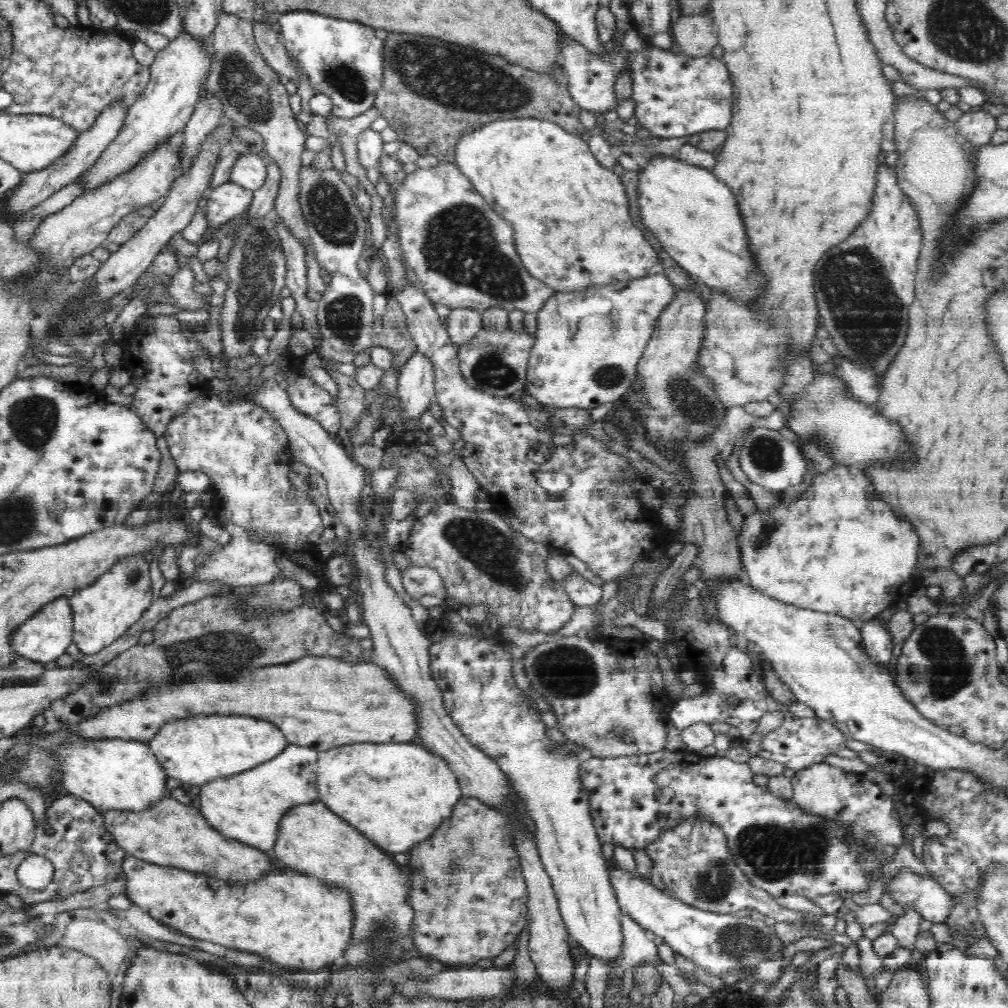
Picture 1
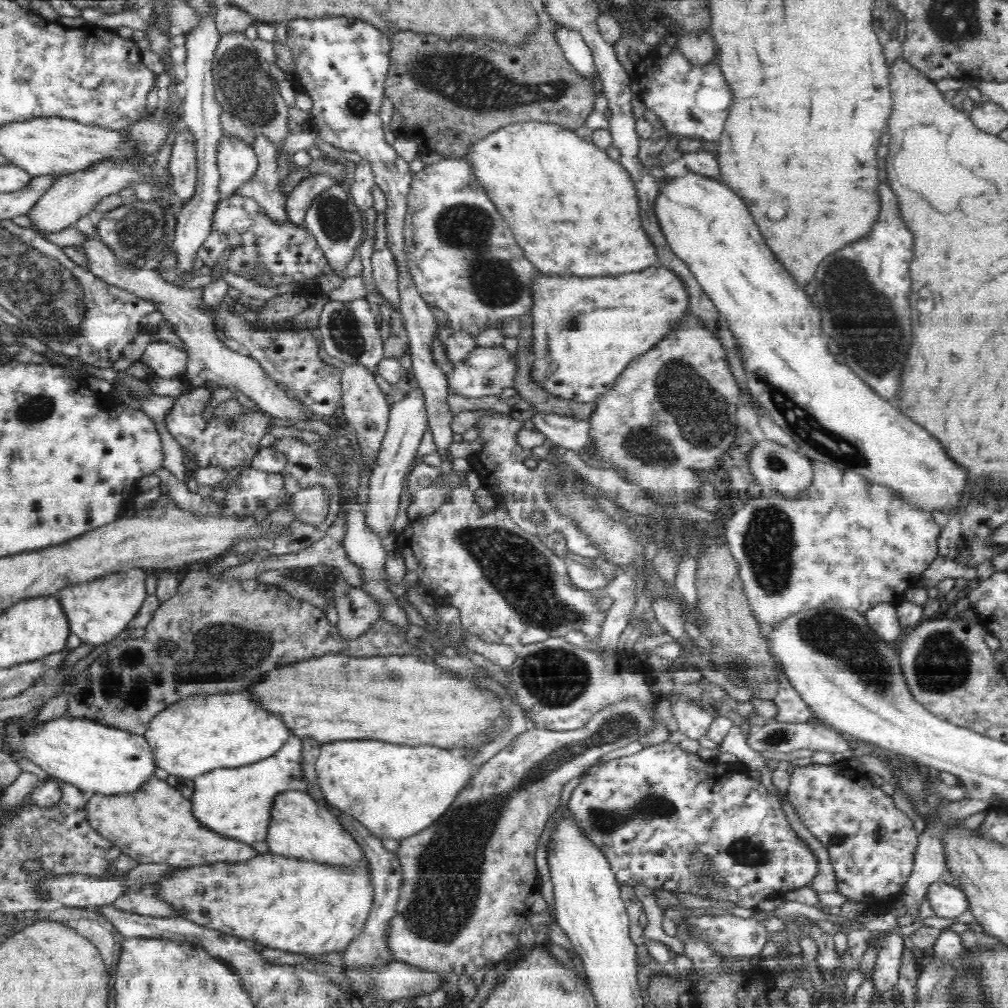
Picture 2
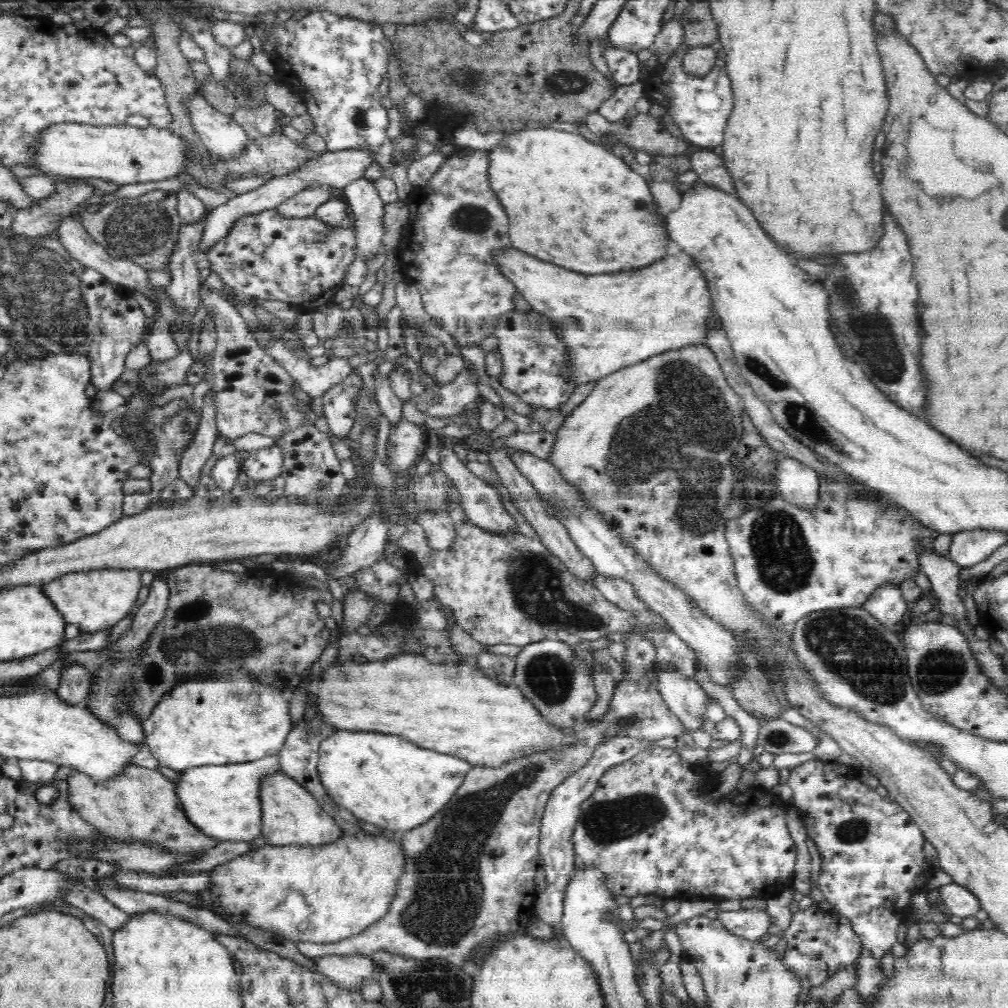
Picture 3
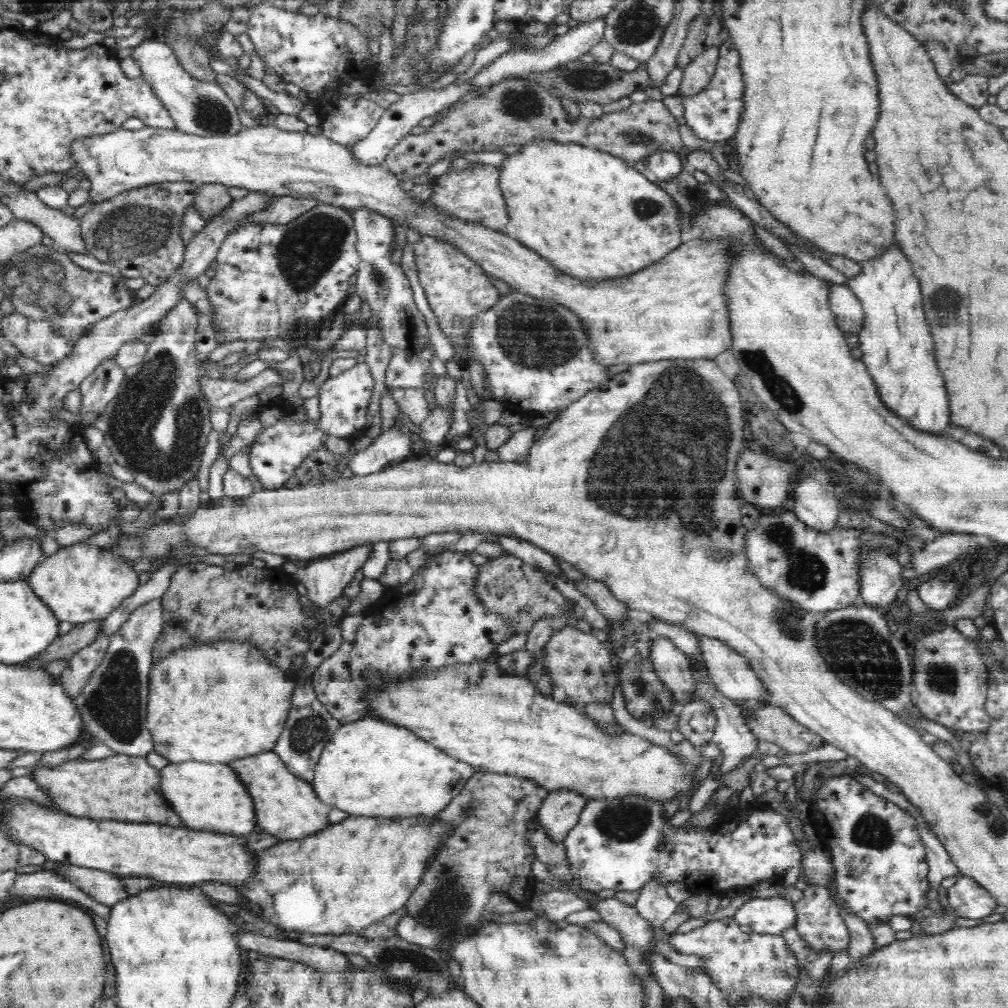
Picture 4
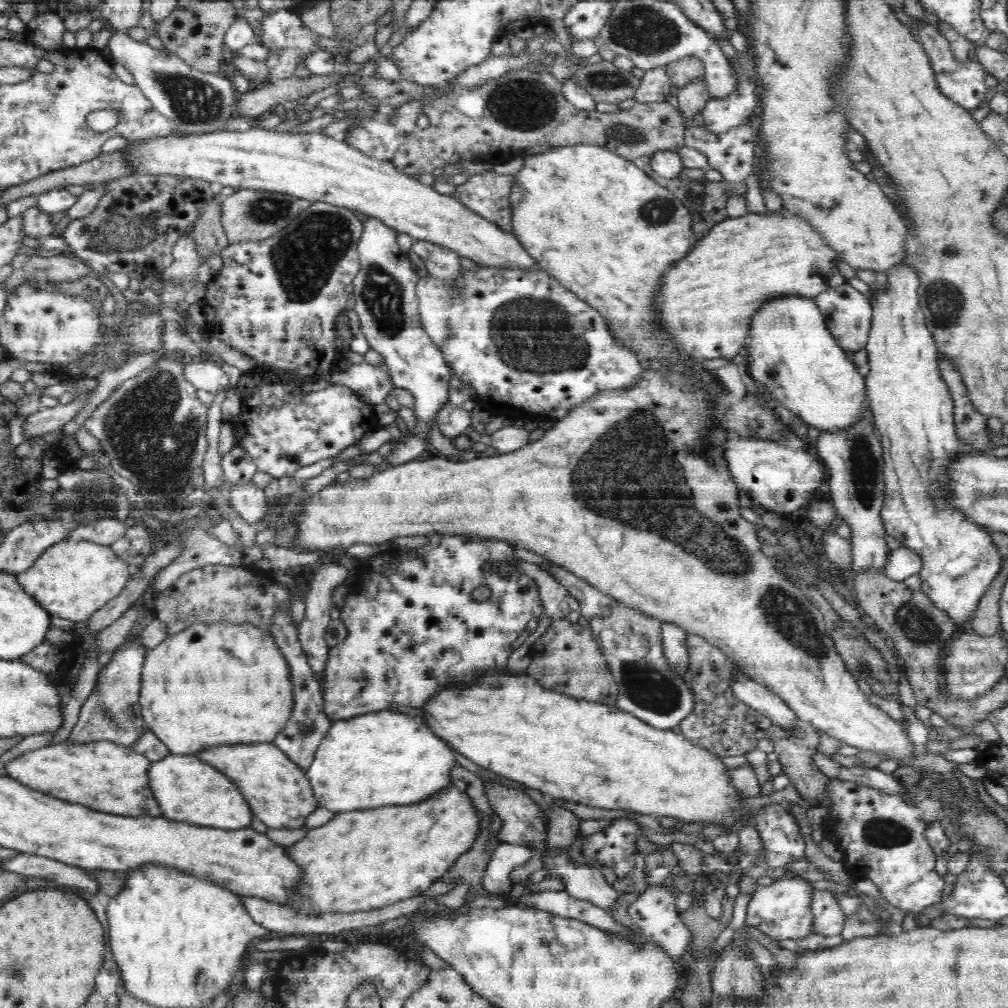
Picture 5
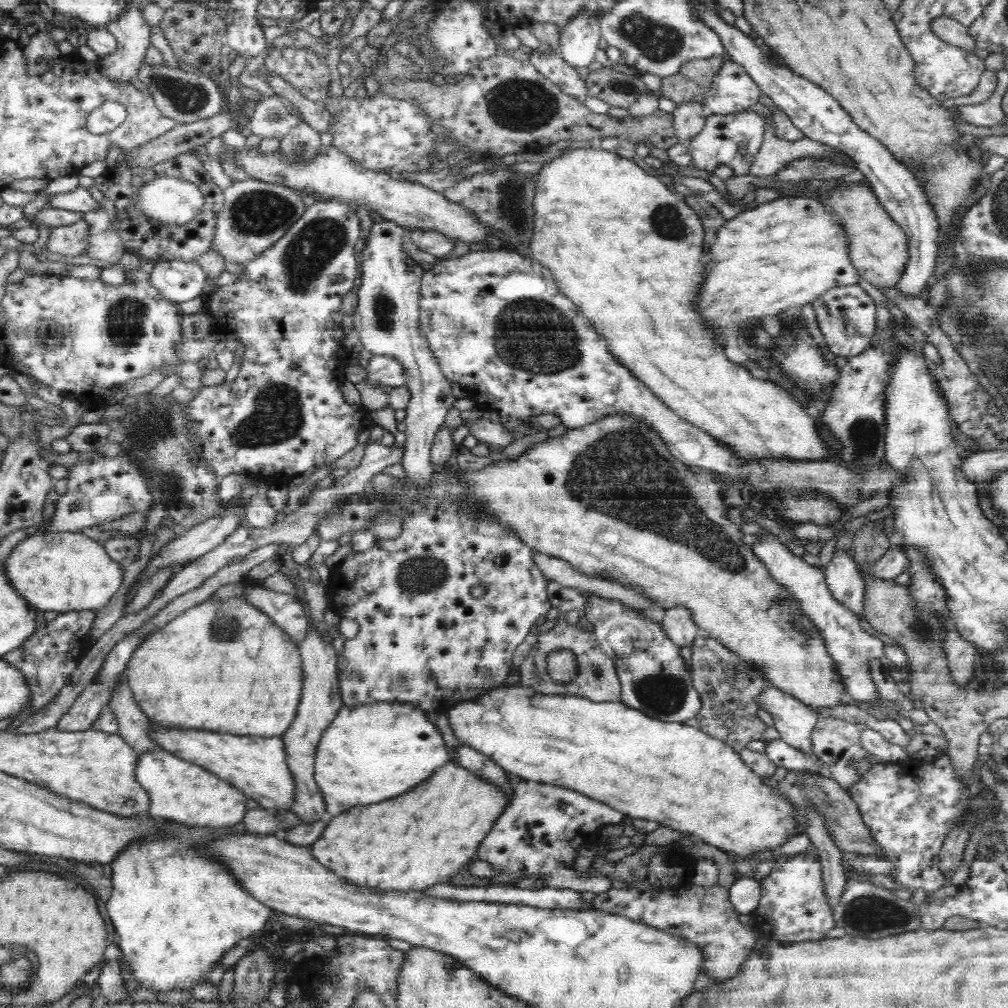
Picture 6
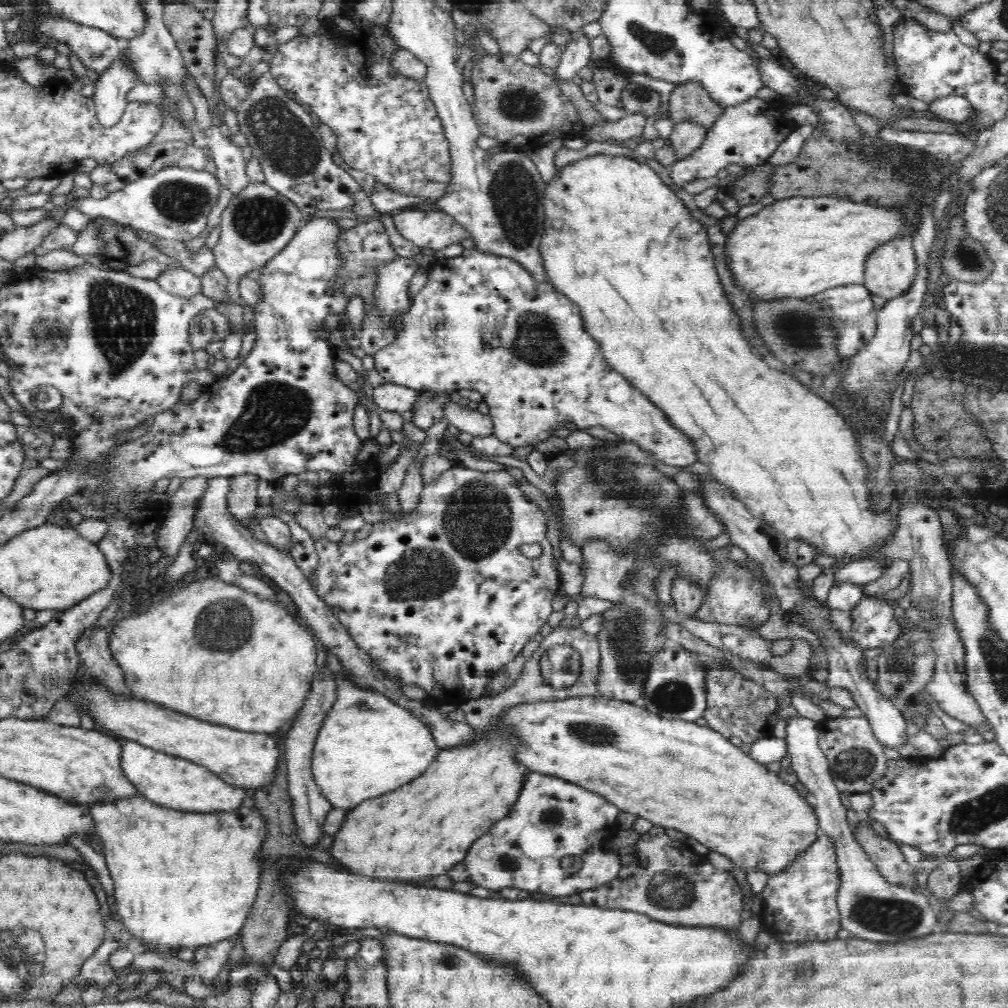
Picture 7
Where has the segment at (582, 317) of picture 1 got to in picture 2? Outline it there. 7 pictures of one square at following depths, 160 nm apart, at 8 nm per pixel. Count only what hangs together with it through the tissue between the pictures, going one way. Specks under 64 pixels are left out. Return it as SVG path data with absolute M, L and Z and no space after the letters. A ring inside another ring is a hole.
M662 265L616 276L560 276L538 272L532 278L533 339L536 360L532 381L545 392L564 400L596 402L616 385L619 376L635 358L672 334L688 314L690 300L686 285Z

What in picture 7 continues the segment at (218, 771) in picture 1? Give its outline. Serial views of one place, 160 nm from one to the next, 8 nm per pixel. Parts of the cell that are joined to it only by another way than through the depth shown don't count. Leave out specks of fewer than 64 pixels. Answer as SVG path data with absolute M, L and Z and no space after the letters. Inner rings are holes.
M208 578L208 580L202 580L202 582L194 582L194 584L190 582L184 588L178 588L174 591L176 591L174 596L164 598L162 602L154 604L148 612L134 614L130 618L120 620L118 626L112 632L110 650L124 673L126 684L131 693L140 697L140 700L150 700L154 704L165 706L174 712L184 713L186 716L196 717L198 720L208 721L212 724L228 726L237 731L269 734L275 732L278 728L282 730L286 721L295 718L298 710L304 706L304 701L311 692L312 683L315 682L316 671L320 670L320 664L316 662L320 652L316 651L316 642L314 642L314 634L311 630L301 623L297 615L285 603L264 600L263 597L256 596L254 592L248 592L247 589L240 588L239 585L226 584L226 581L220 582L220 580Z

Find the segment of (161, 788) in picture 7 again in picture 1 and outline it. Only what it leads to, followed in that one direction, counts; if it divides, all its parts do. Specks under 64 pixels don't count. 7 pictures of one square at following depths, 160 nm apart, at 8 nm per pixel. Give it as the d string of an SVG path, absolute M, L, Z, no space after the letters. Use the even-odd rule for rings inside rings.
M289 744L278 756L238 776L217 777L201 786L200 814L212 828L229 839L239 841L266 853L273 850L277 828L284 812L298 804L318 801L316 789L316 749Z

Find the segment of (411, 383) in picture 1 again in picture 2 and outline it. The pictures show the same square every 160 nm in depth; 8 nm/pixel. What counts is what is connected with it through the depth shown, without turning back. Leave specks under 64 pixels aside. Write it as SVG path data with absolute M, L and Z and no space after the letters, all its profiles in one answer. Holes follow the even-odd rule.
M420 388L416 392L408 393L408 396L398 401L389 410L387 432L377 456L377 463L370 472L369 500L364 510L366 525L374 533L382 535L382 538L394 532L392 527L396 518L398 504L400 504L400 496L406 490L406 480L409 472L418 462L414 461L414 456L416 450L418 450L420 440L422 440L422 436L426 432L426 426L428 426L428 420L425 397Z

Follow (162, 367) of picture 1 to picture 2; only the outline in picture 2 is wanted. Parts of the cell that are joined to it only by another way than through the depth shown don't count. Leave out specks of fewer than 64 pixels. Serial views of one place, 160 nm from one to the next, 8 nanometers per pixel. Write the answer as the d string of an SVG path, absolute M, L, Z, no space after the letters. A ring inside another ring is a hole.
M149 339L139 362L149 367L155 376L170 379L186 375L188 354L166 341Z

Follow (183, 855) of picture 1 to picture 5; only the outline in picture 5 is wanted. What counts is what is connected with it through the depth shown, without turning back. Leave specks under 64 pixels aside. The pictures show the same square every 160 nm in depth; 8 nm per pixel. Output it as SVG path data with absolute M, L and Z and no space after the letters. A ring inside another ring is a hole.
M68 738L61 743L33 749L32 752L22 753L13 760L6 762L4 768L8 776L20 781L32 789L47 793L58 800L83 804L92 810L108 812L122 816L151 816L160 818L162 811L152 794L148 784L148 768L151 762L130 746L116 744L109 740L85 741L84 744L75 744Z

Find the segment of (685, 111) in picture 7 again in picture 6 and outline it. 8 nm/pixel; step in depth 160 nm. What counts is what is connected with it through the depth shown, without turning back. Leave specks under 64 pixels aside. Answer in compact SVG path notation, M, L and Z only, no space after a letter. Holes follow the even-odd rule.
M719 58L684 63L675 75L661 78L661 96L673 100L676 105L686 101L704 104L705 94L712 88L713 78L719 68Z

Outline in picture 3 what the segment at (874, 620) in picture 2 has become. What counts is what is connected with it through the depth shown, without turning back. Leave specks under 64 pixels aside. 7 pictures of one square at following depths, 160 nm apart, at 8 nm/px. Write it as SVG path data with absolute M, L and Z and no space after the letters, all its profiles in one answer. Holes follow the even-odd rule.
M886 584L876 588L862 607L876 617L880 624L893 630L906 614L906 605L900 587Z

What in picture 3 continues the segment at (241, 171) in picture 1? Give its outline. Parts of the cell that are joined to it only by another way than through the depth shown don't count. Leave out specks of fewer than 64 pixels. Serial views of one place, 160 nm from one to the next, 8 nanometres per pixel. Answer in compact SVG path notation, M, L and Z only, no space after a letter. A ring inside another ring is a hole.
M198 91L190 94L184 103L190 111L192 126L212 157L228 160L245 152L244 144L248 139L246 131L232 116L220 112Z

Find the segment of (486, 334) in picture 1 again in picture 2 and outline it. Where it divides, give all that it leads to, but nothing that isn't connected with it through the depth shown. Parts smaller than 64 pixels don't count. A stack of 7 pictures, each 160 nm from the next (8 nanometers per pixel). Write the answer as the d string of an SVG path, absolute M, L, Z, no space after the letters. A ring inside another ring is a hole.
M476 347L468 354L464 362L456 364L448 370L447 382L450 393L468 398L482 398L486 396L500 396L506 388L513 388L518 366L515 356L504 347Z

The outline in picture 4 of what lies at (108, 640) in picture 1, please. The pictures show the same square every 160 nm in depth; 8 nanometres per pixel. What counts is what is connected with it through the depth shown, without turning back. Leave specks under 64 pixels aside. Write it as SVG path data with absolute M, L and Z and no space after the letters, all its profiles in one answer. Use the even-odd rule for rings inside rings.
M76 543L60 547L59 550L52 550L51 555L43 563L33 568L26 580L36 596L48 605L59 621L71 622L73 625L92 622L92 620L103 621L110 612L124 602L125 598L132 596L140 585L138 574L133 566L118 556L112 556L111 552L87 543Z

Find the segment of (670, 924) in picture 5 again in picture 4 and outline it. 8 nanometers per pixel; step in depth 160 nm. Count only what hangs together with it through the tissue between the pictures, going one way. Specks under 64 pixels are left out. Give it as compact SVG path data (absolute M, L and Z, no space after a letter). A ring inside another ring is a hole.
M733 918L707 921L702 926L686 932L668 934L670 945L682 954L696 955L700 960L699 969L706 975L710 975L712 983L718 985L722 994L727 998L728 1004L733 1006L741 997L762 996L765 1000L774 1000L775 1004L785 1005L788 996L796 990L801 971L798 959L786 945L786 939L782 935L763 935L743 929Z

